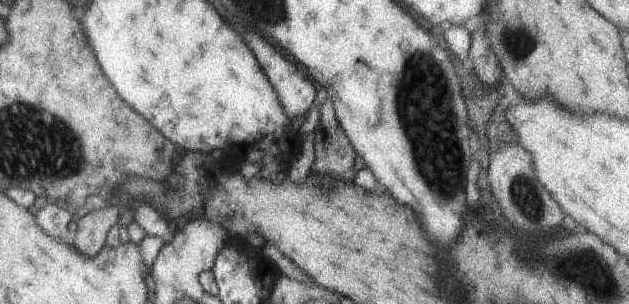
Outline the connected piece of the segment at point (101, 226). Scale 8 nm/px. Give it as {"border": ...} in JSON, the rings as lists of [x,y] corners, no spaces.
{"border":[[[111,203],[103,209],[81,212],[70,246],[85,257],[95,257],[103,245],[106,245],[107,231],[112,225],[117,224],[119,211],[123,207],[120,203]]]}

